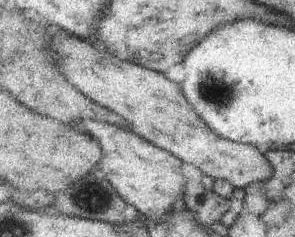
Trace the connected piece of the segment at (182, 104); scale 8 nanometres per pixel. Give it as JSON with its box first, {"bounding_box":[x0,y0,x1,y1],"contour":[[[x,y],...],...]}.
{"bounding_box":[51,26,275,188],"contour":[[[52,26],[51,35],[57,52],[62,56],[64,74],[92,100],[124,116],[140,136],[148,138],[157,147],[193,164],[216,180],[229,180],[238,188],[267,183],[275,177],[275,166],[264,151],[256,145],[234,142],[218,134],[193,108],[183,86],[166,78],[164,73],[134,62],[124,62],[108,48],[100,46],[98,50],[90,42]]]}

